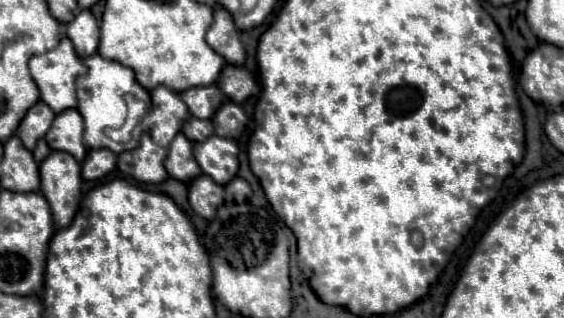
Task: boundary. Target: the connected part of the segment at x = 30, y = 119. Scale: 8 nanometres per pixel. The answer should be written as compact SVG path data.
M37 101L23 117L23 121L17 127L17 137L23 141L27 149L35 149L37 139L41 139L47 129L51 127L51 121L55 119L55 113L43 103Z

